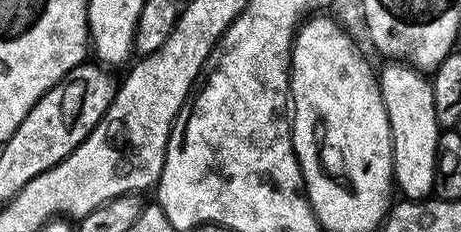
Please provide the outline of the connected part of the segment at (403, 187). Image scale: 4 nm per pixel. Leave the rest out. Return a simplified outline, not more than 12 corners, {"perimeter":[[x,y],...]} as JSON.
{"perimeter":[[390,62],[380,83],[394,182],[408,200],[436,186],[444,129],[434,85]]}

